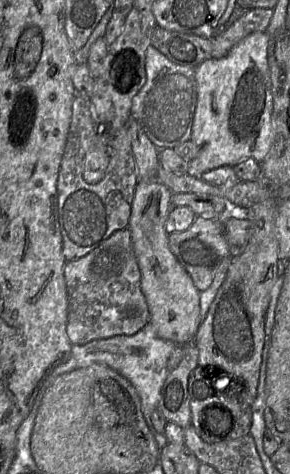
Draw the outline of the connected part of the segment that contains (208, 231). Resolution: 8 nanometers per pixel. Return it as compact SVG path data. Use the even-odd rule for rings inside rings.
M197 216L186 230L175 231L168 235L168 239L171 251L200 292L211 285L219 271L229 268L233 253L225 238L223 220L220 217Z

